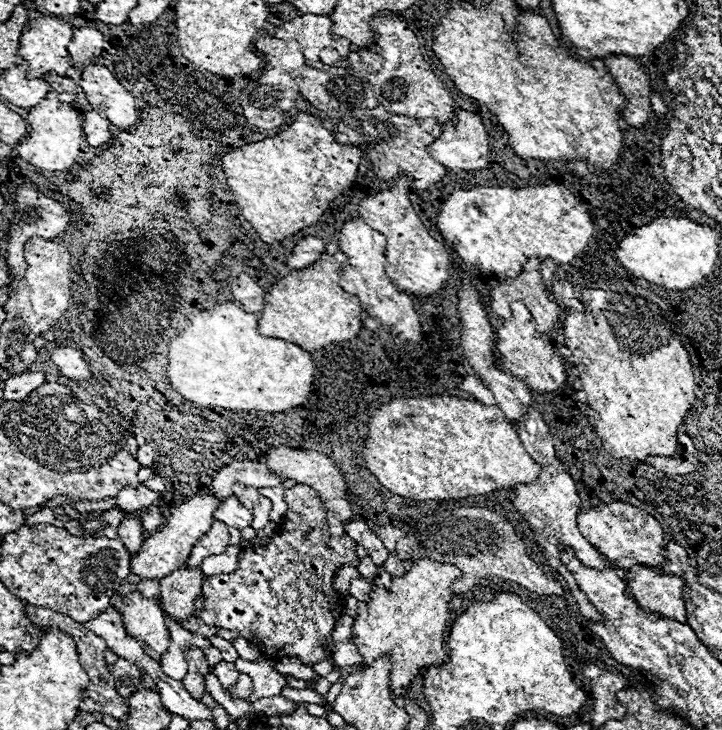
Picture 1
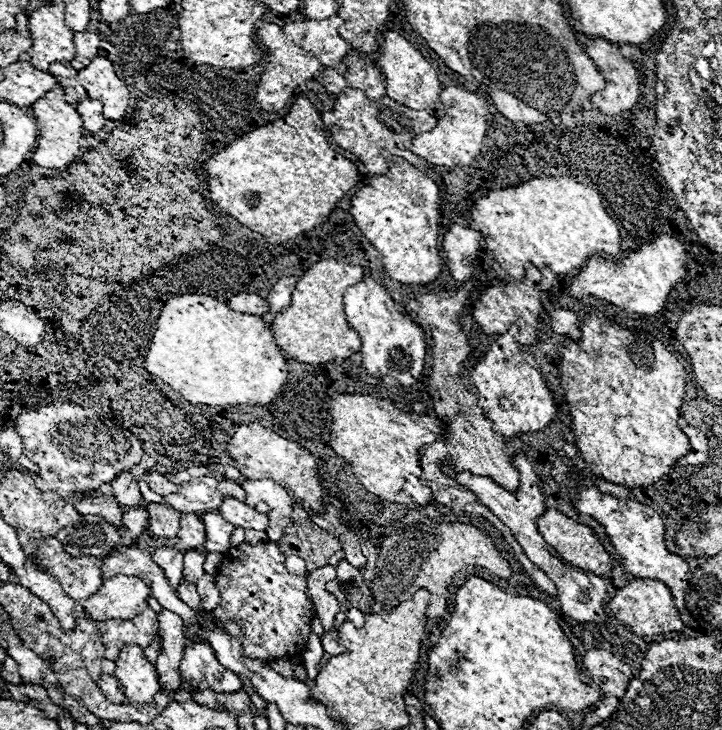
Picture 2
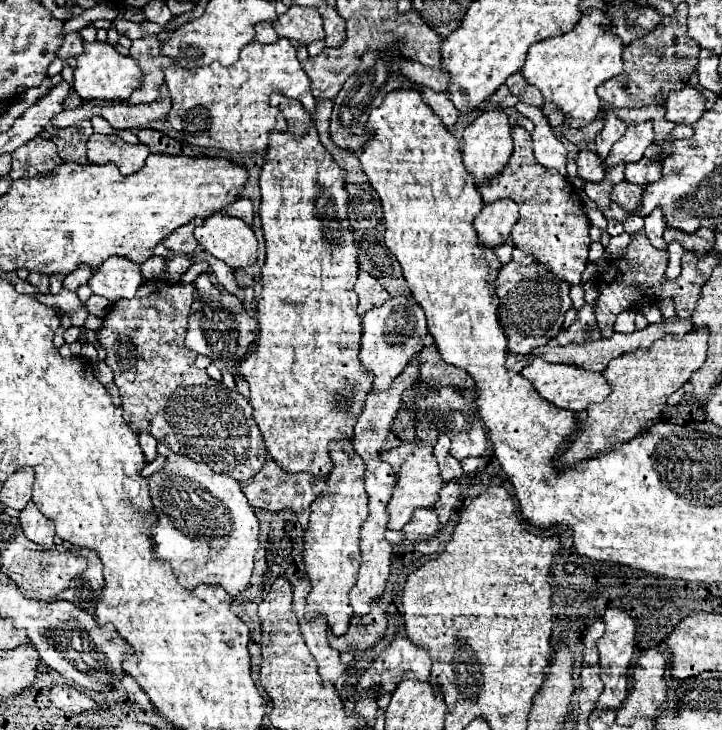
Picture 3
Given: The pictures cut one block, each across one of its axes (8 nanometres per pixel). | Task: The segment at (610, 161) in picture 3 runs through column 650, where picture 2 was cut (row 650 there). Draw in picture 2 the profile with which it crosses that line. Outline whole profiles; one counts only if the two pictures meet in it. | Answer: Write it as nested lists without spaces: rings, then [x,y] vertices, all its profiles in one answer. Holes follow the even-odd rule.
[[[126,646],[122,650],[122,654],[120,654],[120,658],[116,660],[114,676],[116,676],[118,684],[122,686],[122,690],[124,690],[130,704],[150,704],[154,700],[154,694],[160,692],[160,682],[158,682],[158,678],[154,674],[152,666],[144,660],[142,652],[144,650],[140,646]]]

